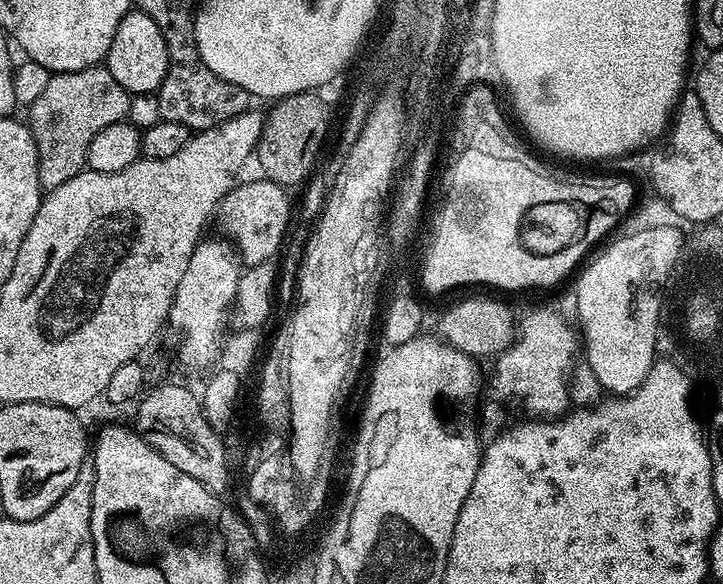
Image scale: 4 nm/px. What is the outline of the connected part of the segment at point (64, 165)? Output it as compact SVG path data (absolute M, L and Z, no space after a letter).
M107 66L83 68L77 72L58 72L49 78L49 85L32 104L27 105L26 123L38 150L40 187L51 190L70 182L85 171L86 150L98 130L106 130L128 115L130 93L118 86Z

